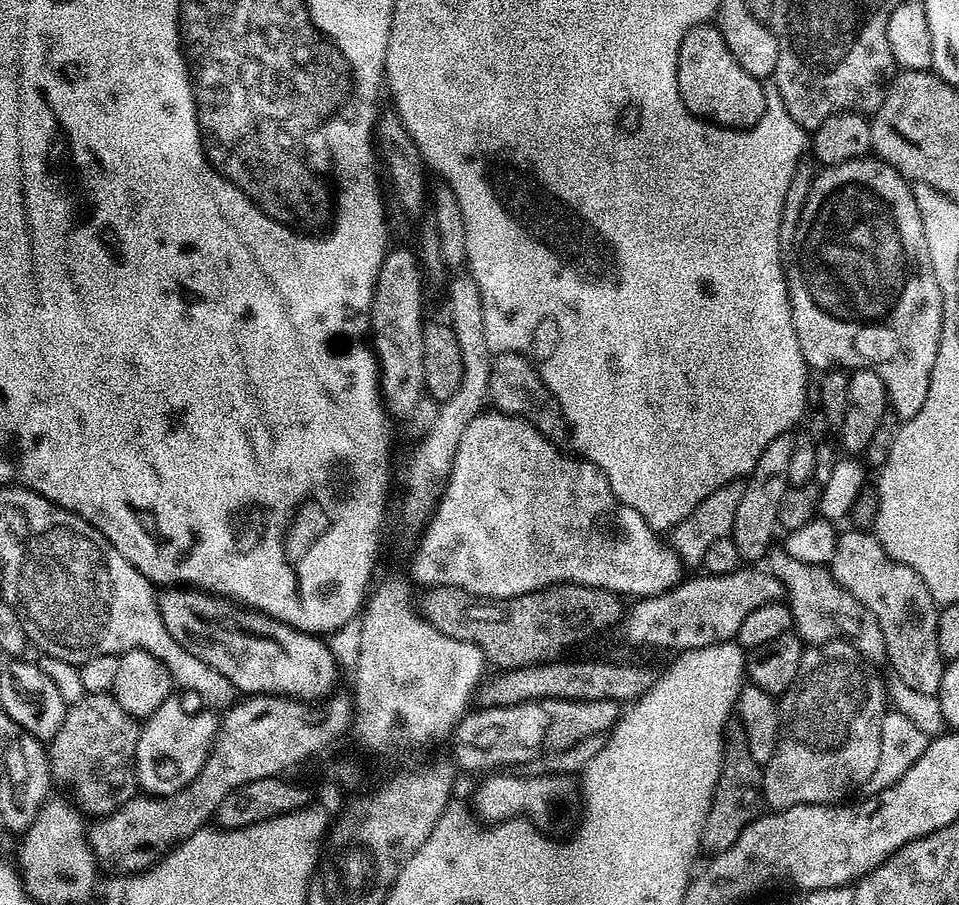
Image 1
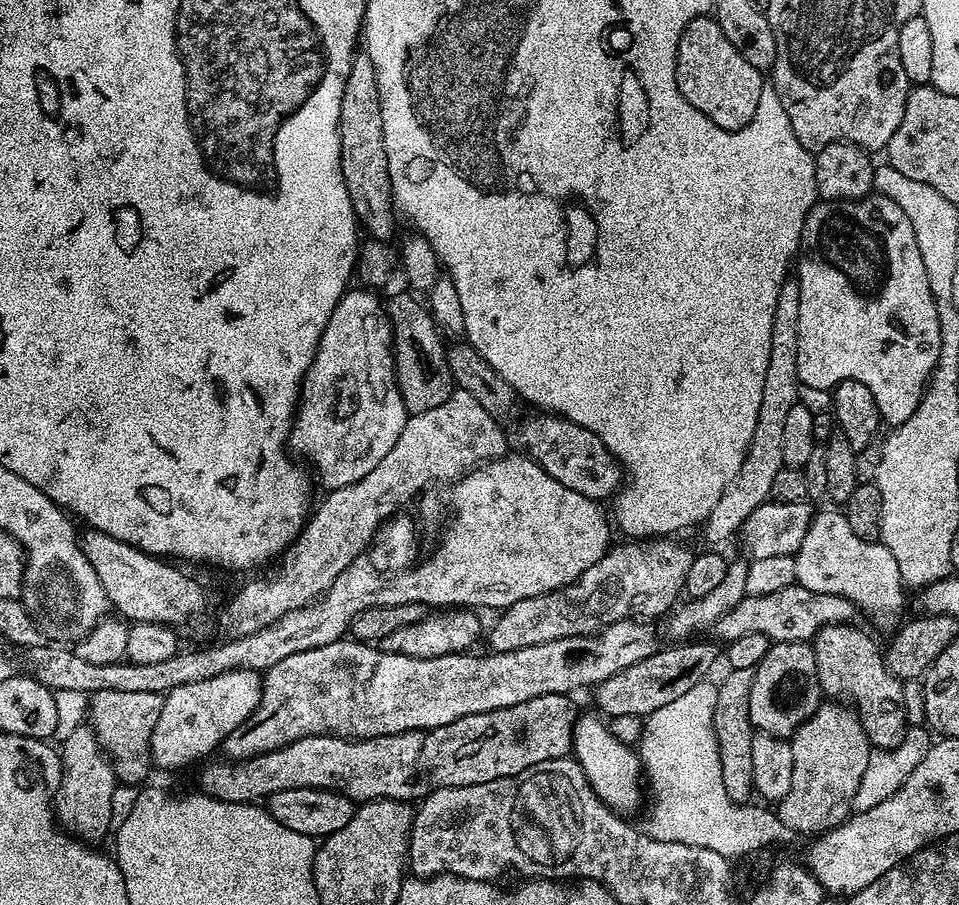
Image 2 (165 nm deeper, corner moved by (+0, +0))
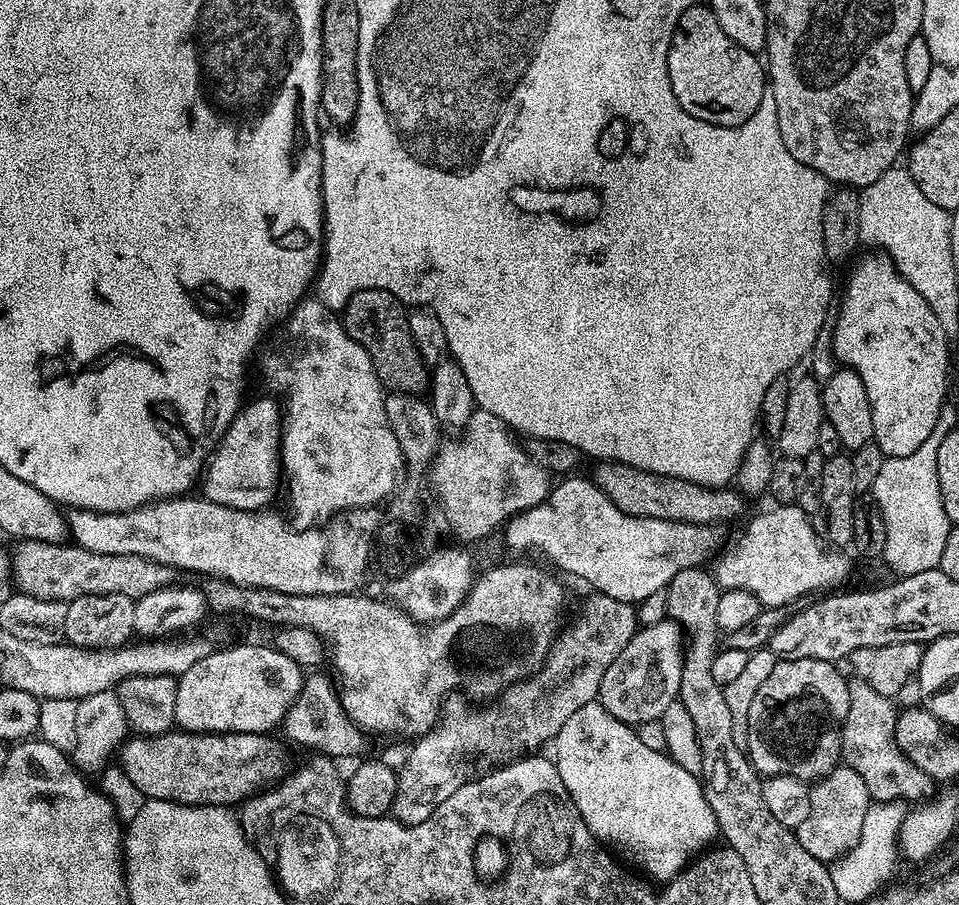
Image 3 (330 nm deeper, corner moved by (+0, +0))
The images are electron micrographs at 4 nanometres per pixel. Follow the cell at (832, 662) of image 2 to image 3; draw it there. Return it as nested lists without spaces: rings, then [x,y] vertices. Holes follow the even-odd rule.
[[[855,678],[848,680],[850,710],[846,710],[844,725],[840,727],[840,751],[847,767],[852,768],[866,782],[866,790],[873,801],[902,800],[920,802],[925,799],[928,787],[934,782],[928,775],[914,766],[896,741],[896,718],[893,697],[878,694],[878,690],[866,686],[866,682]]]

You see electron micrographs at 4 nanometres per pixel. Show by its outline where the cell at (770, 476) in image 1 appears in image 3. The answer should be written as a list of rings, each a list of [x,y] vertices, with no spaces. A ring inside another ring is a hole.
[[[665,618],[662,622],[645,624],[626,642],[626,650],[610,662],[610,670],[602,674],[602,686],[598,703],[614,718],[629,726],[660,720],[666,710],[677,703],[684,669],[685,637],[675,620]]]

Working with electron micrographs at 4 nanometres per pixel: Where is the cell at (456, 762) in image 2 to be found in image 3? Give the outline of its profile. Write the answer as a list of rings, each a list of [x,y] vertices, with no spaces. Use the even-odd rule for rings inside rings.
[[[183,730],[163,732],[157,736],[132,734],[120,744],[118,760],[120,756],[120,768],[124,771],[125,778],[141,792],[141,797],[150,800],[172,800],[176,804],[236,806],[289,771],[288,756],[284,753],[283,746],[274,737],[275,735],[263,732],[186,732]]]

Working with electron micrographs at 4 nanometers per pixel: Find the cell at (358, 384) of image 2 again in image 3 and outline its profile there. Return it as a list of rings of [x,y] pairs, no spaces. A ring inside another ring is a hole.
[[[252,400],[243,405],[237,412],[230,426],[224,431],[224,437],[215,441],[210,455],[207,457],[199,481],[203,499],[218,502],[218,506],[230,506],[234,510],[258,512],[269,507],[268,504],[276,496],[276,487],[282,484],[282,469],[280,467],[280,425],[282,423],[282,408],[272,400]]]

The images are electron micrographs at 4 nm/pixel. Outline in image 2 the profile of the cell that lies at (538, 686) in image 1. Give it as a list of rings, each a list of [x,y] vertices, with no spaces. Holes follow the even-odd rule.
[[[706,641],[676,642],[673,648],[661,647],[650,654],[642,662],[634,662],[634,666],[626,666],[626,670],[618,670],[606,682],[597,684],[594,689],[596,704],[605,717],[611,718],[622,714],[634,714],[647,718],[654,710],[662,710],[662,706],[682,698],[694,686],[705,683],[716,664],[716,648]]]

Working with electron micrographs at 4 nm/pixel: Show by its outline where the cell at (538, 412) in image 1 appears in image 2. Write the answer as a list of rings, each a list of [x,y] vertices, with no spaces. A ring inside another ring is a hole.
[[[536,414],[517,426],[520,444],[525,453],[554,478],[554,482],[562,482],[566,490],[574,490],[574,494],[582,494],[591,500],[608,502],[619,493],[622,487],[622,469],[609,448],[598,438],[598,434],[590,434],[582,426],[555,414]]]

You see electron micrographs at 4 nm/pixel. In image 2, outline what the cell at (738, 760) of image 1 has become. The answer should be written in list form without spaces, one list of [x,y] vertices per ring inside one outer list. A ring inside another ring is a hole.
[[[733,668],[725,673],[724,681],[716,684],[718,702],[714,702],[714,738],[720,751],[726,794],[730,794],[734,804],[747,804],[754,796],[754,761],[750,758],[750,753],[754,751],[754,729],[750,722],[750,689],[754,687],[754,671],[751,668]]]

